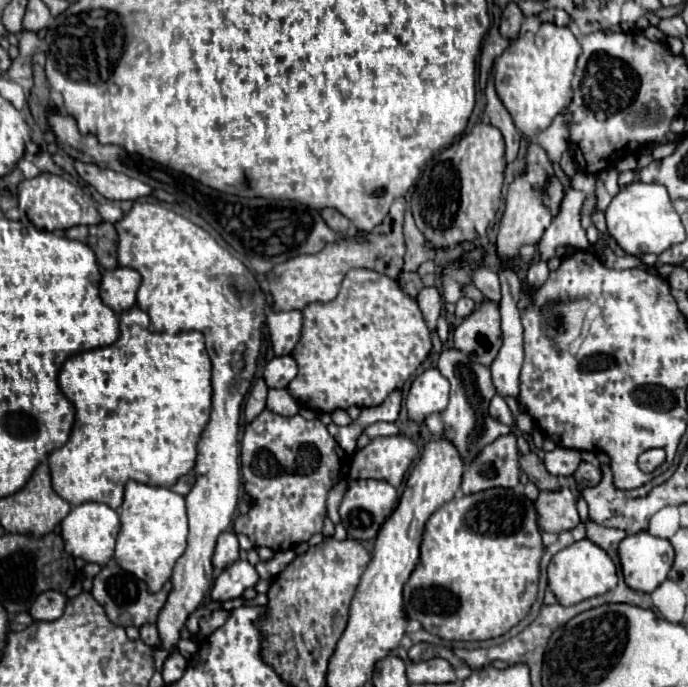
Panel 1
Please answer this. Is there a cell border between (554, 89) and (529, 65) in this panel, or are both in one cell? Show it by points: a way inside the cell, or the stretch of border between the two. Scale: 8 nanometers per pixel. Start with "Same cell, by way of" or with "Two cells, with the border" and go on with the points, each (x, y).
Same cell, by way of (553, 95)

